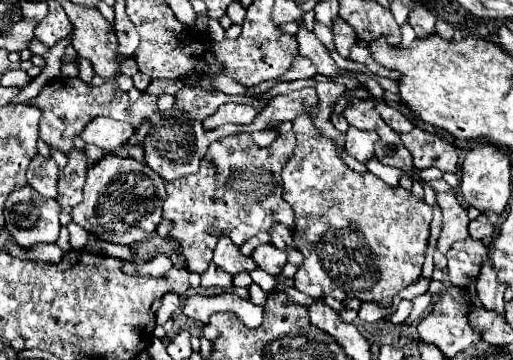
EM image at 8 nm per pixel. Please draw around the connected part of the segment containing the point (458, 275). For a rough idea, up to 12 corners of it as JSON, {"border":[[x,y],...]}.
{"border":[[465,238],[447,252],[449,280],[471,290],[489,246]]}

